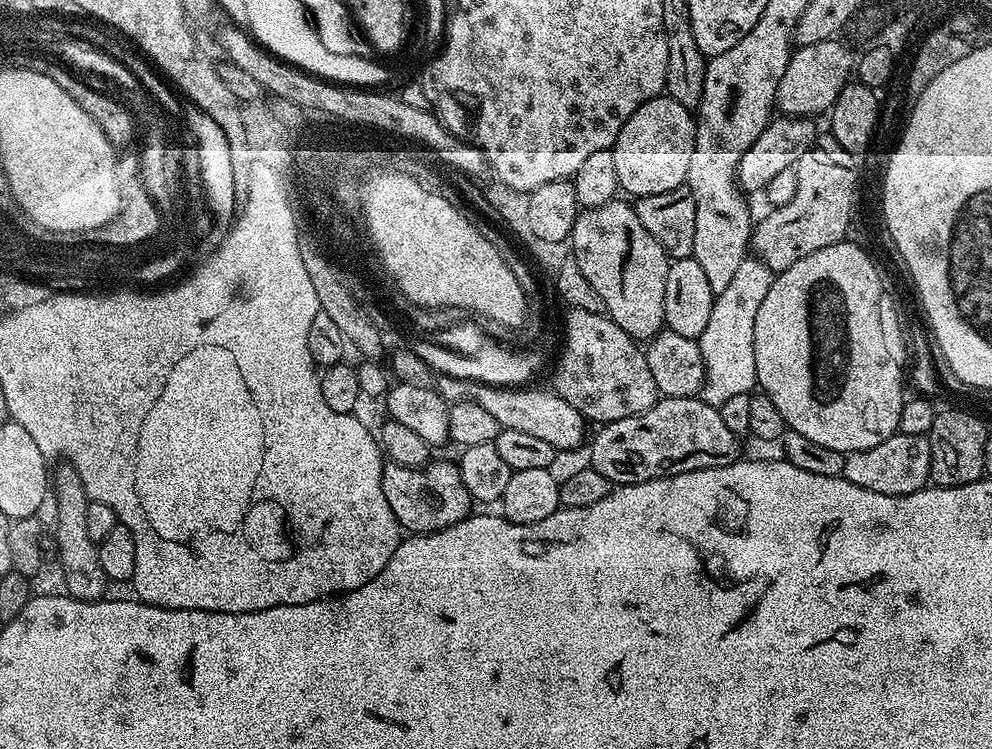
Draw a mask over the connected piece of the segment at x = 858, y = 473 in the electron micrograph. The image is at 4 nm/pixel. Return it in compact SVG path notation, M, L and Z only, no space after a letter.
M899 434L870 446L870 450L850 452L844 458L844 479L874 490L878 494L905 496L925 487L930 480L930 442L927 436L901 436Z

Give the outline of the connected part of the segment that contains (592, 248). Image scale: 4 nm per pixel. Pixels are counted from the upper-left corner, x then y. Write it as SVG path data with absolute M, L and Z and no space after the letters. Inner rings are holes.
M617 198L606 202L597 208L585 208L574 222L574 230L570 237L572 244L571 259L578 262L584 277L594 286L598 298L602 298L604 312L630 338L637 342L648 342L653 336L658 335L665 327L664 315L666 314L666 274L670 257L664 253L662 246L654 242L646 226L638 219L635 207L627 199Z

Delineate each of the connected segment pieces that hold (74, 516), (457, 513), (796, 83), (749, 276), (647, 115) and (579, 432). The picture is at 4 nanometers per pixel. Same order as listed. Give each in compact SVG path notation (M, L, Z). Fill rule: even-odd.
M64 462L54 472L54 500L56 496L56 548L60 551L60 568L64 571L67 595L75 600L99 600L105 595L106 577L96 557L97 545L86 534L86 510L89 498L84 493L82 478L71 464Z
M435 460L422 468L407 468L391 462L384 465L382 494L386 494L386 502L390 502L390 510L394 510L394 518L398 518L405 533L437 532L473 515L474 501L462 482L459 467L453 461L451 464L448 460Z
M833 38L826 42L802 44L793 51L786 74L782 74L782 82L778 82L776 91L775 107L783 115L816 118L819 112L827 113L831 109L844 85L849 83L854 68L854 52L852 56L851 50L842 41Z
M745 258L742 266L734 273L734 279L726 290L716 297L714 310L710 310L710 322L698 337L701 362L704 364L702 398L708 404L719 406L738 394L749 394L757 387L754 366L754 318L762 307L762 298L770 290L774 279L761 260Z
M667 94L655 96L630 114L611 149L621 193L639 198L666 194L666 190L685 187L690 170L690 154L694 154L696 149L693 109L682 106L682 102Z
M441 375L435 377L434 387L436 393L443 400L448 401L449 405L465 400L471 404L482 406L482 410L486 410L486 414L490 414L490 418L494 418L494 422L498 422L501 428L523 430L526 434L534 434L537 438L543 438L545 442L550 442L550 446L556 448L557 453L564 454L571 448L578 447L584 440L584 427L586 427L584 416L578 410L574 410L574 406L570 406L570 402L566 402L566 398L562 398L554 391L539 392L538 389L532 388L536 386L506 388L498 384L481 384L478 380L463 380Z

